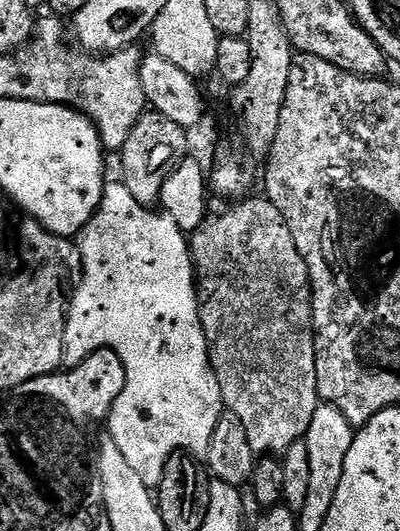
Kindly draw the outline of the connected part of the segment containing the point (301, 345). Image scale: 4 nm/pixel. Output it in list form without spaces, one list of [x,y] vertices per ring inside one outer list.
[[[245,196],[232,204],[225,204],[222,210],[210,209],[192,231],[189,238],[189,255],[193,257],[197,293],[201,304],[201,323],[203,332],[207,336],[209,359],[219,380],[222,403],[233,410],[239,416],[239,420],[243,420],[243,428],[247,428],[247,440],[251,440],[254,455],[281,456],[287,448],[291,448],[291,444],[300,441],[309,430],[319,405],[315,376],[315,340],[313,339],[313,288],[309,284],[307,264],[303,256],[299,256],[299,248],[295,248],[295,236],[291,236],[291,228],[287,228],[279,208],[275,208],[275,204],[264,196],[253,197]]]

